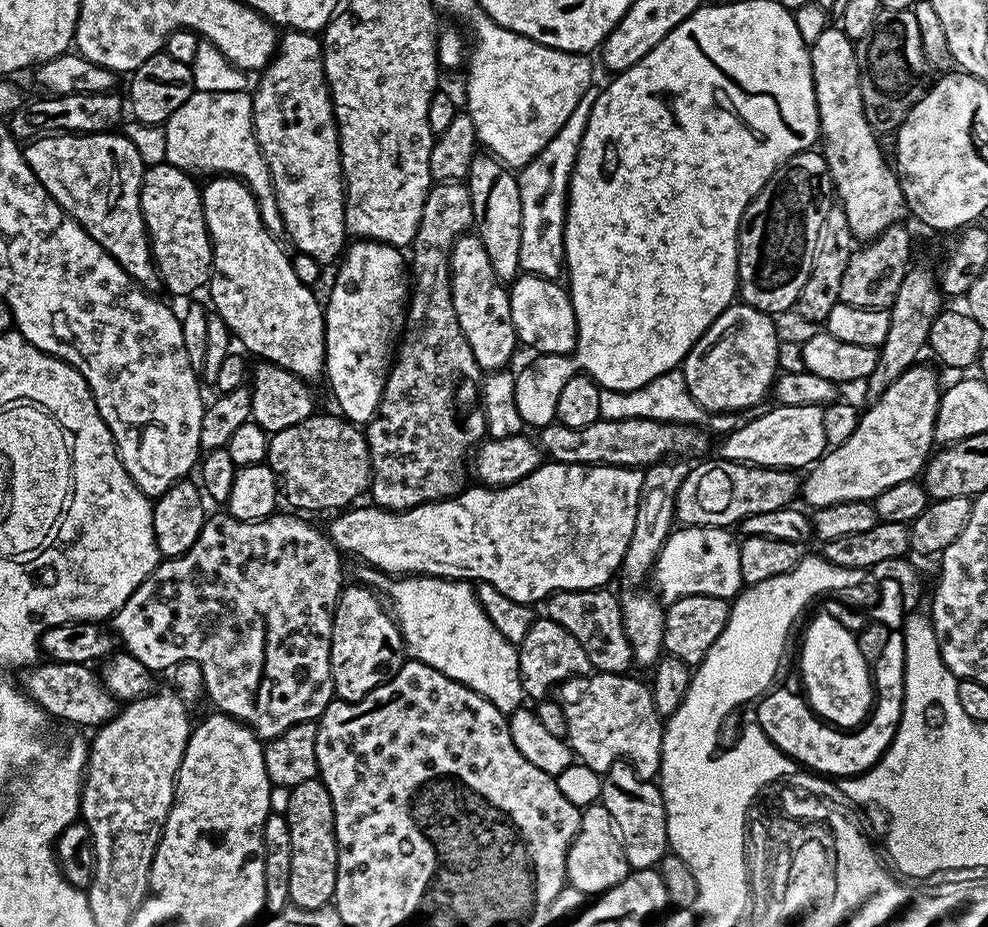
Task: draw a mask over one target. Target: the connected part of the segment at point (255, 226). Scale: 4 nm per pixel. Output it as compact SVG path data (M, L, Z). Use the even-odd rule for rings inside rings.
M219 174L213 175L212 180L207 185L203 185L200 197L202 198L202 206L204 207L204 217L206 218L206 230L208 237L212 243L212 279L210 281L210 289L212 288L212 304L215 315L220 316L226 322L229 332L237 341L240 340L253 352L254 355L260 356L261 361L269 364L277 364L282 366L287 372L292 372L295 376L301 376L306 381L315 382L316 379L321 379L324 370L324 309L321 301L316 301L316 292L308 288L302 282L298 282L298 277L295 276L292 269L292 261L289 253L283 252L278 246L278 242L274 242L274 238L270 234L270 230L266 230L266 226L262 222L262 218L258 214L258 206L256 200L252 196L252 191L246 187L241 180L237 180L234 176L222 176Z

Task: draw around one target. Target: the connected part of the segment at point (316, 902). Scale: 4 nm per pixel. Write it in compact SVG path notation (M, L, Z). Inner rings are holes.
M307 780L298 786L294 786L287 793L288 825L290 826L290 894L289 901L295 907L314 910L318 906L326 906L333 903L332 895L336 889L338 878L338 846L336 845L336 831L334 830L334 806L330 802L330 794L326 786L319 780Z

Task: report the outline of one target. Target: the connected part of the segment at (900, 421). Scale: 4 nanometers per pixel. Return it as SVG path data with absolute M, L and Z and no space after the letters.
M913 366L907 368L903 374L894 382L890 382L890 386L883 392L880 397L871 401L867 406L868 409L863 409L860 421L856 423L854 434L850 434L850 438L846 438L846 442L829 447L824 455L807 469L806 475L802 480L802 500L809 509L815 510L822 506L832 506L834 502L854 502L855 500L870 500L875 501L878 494L882 494L882 490L890 490L890 486L898 486L898 482L906 482L907 480L917 479L923 473L924 465L928 463L930 453L934 448L934 422L938 414L938 406L940 405L940 393L942 391L942 383L936 377L936 372L932 368L920 368L921 366Z

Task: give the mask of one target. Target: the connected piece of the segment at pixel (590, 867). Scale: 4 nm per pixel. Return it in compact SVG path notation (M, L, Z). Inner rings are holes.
M597 802L583 809L580 813L580 828L566 854L566 880L569 885L586 894L599 894L613 888L629 874L624 847L616 829L610 810L602 802Z

